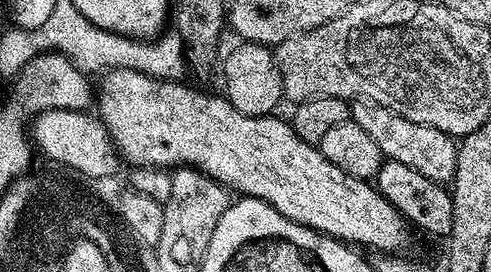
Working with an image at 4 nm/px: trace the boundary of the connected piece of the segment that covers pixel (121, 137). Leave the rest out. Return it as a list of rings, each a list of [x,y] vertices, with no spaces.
[[[110,68],[100,79],[102,79],[101,92],[99,88],[95,96],[95,105],[97,104],[98,108],[96,111],[99,113],[99,119],[108,132],[113,148],[119,153],[122,161],[130,160],[128,163],[133,166],[146,164],[152,168],[164,168],[166,170],[172,169],[174,166],[198,168],[199,171],[207,173],[211,179],[218,180],[220,184],[224,184],[226,188],[234,193],[240,194],[245,198],[267,202],[275,210],[279,210],[279,214],[283,214],[287,219],[294,220],[297,224],[302,224],[308,228],[314,228],[317,232],[323,232],[326,236],[331,236],[333,239],[342,241],[350,246],[371,244],[377,248],[375,250],[397,250],[400,249],[397,247],[404,242],[405,228],[407,229],[407,226],[397,208],[391,206],[391,202],[387,202],[387,198],[383,198],[383,194],[377,191],[370,181],[360,180],[343,170],[339,170],[339,166],[335,166],[321,153],[320,147],[303,142],[303,138],[299,138],[299,134],[295,134],[293,125],[288,119],[280,120],[277,114],[248,116],[240,113],[224,95],[212,96],[209,92],[200,92],[197,88],[188,88],[185,82],[153,79],[147,74],[137,73],[133,69]]]

